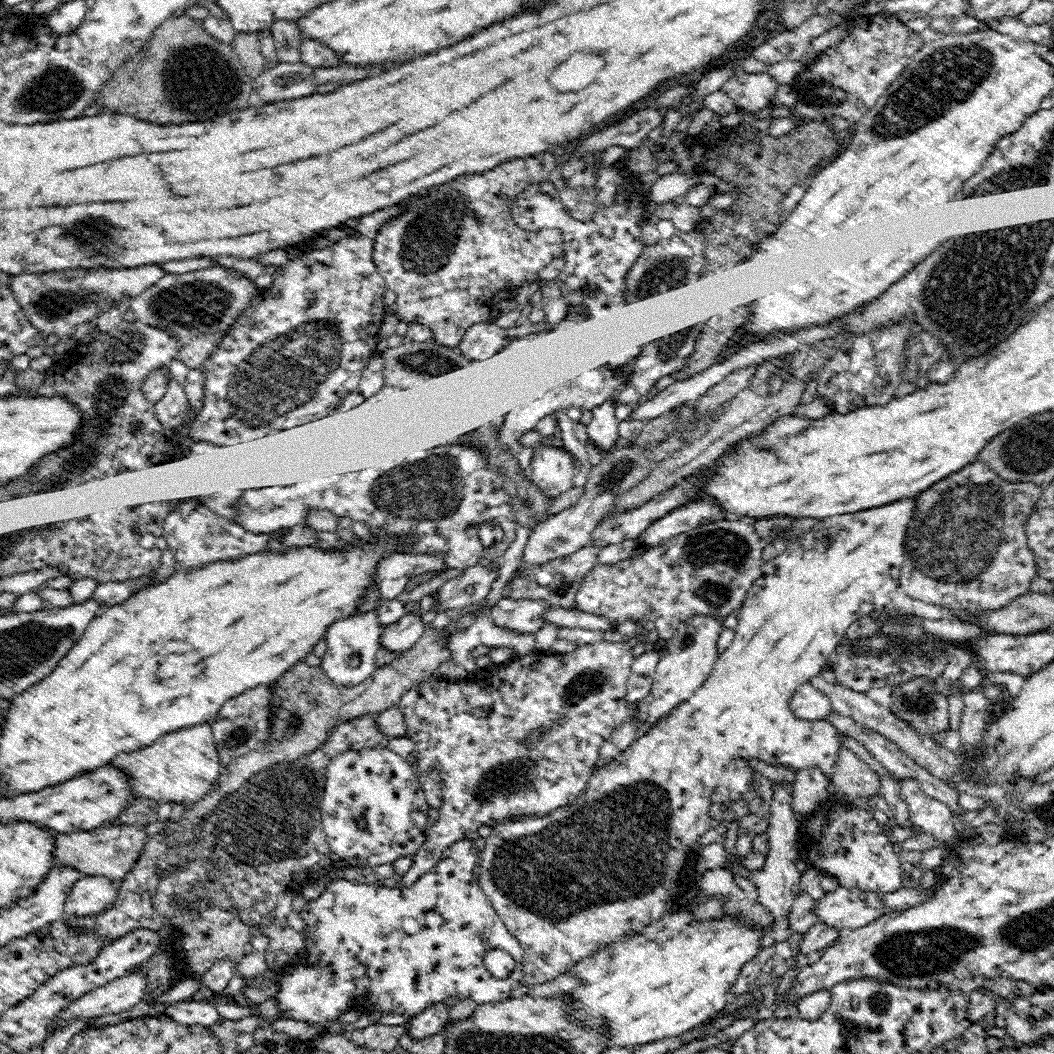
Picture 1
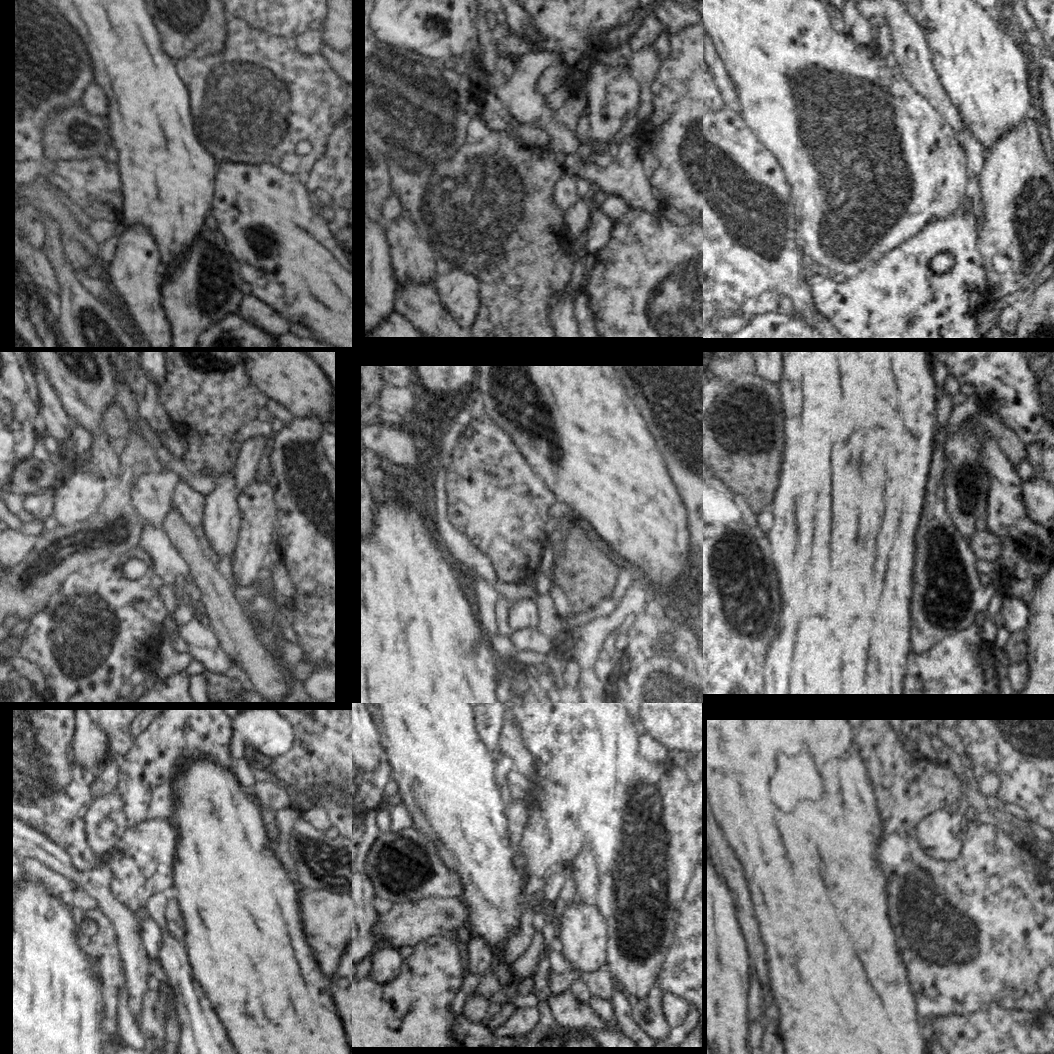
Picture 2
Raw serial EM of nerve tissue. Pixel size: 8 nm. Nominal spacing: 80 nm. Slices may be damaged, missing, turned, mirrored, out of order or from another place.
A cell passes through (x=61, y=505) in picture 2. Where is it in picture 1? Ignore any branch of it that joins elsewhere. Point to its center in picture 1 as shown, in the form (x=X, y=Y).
(x=553, y=471)

